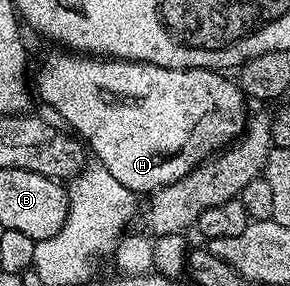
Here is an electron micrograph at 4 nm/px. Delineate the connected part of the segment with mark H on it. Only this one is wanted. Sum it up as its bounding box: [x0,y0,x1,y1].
[33,49,249,193]

